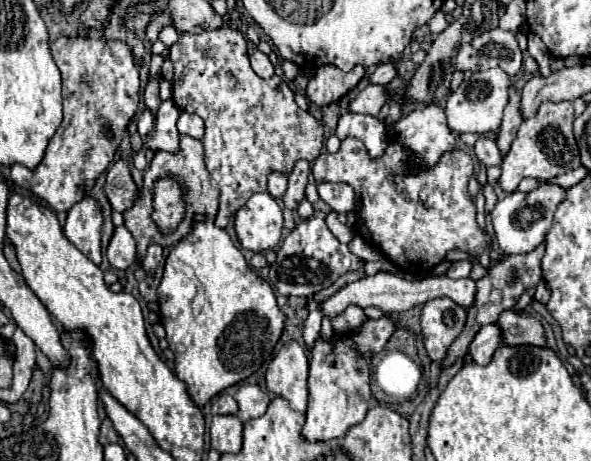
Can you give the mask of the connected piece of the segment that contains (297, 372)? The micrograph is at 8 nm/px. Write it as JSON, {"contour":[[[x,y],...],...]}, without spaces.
{"contour":[[[288,341],[276,353],[266,369],[266,385],[272,393],[288,399],[298,413],[306,411],[308,403],[308,351],[296,341]]]}

